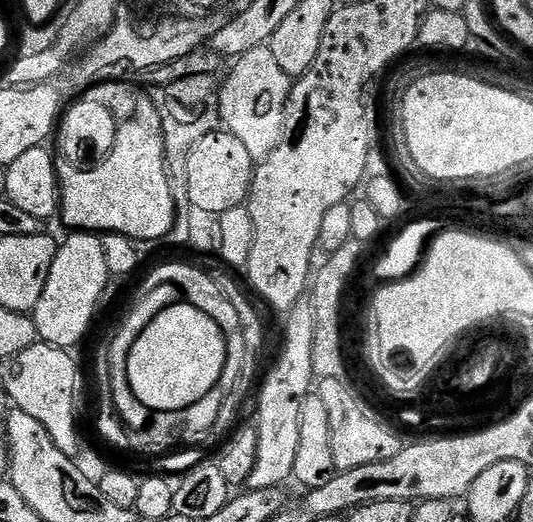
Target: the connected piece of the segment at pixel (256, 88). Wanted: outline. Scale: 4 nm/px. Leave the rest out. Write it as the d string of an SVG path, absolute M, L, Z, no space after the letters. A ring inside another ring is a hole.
M269 47L253 49L233 62L234 70L220 85L218 102L220 103L220 121L225 132L231 133L244 147L256 163L260 163L280 143L284 127L286 100L290 94L292 78L276 63Z

